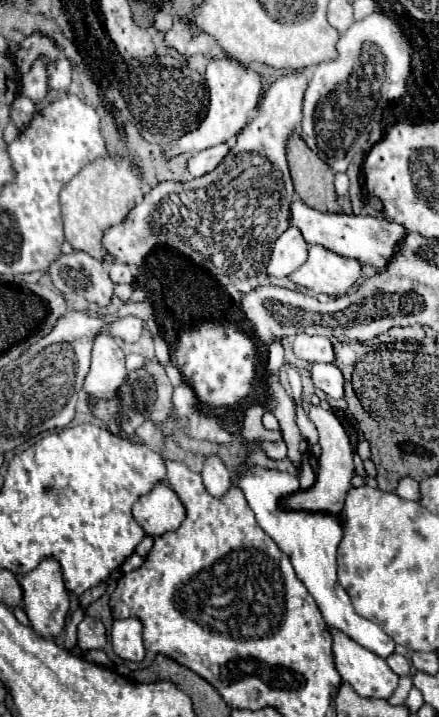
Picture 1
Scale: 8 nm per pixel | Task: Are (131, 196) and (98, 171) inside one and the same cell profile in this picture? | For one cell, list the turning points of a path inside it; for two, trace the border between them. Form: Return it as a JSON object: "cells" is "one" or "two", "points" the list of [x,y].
{"cells":"one","points":[[115,181]]}

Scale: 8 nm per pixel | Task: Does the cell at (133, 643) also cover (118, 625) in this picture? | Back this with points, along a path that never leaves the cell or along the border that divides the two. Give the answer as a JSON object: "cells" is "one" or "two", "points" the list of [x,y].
{"cells":"one","points":[[132,626]]}

